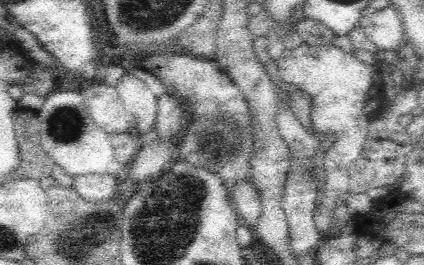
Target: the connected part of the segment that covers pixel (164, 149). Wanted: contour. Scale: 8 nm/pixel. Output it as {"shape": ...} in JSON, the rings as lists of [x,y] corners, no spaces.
{"shape":[[[159,136],[145,144],[130,161],[129,175],[136,183],[143,183],[163,173],[163,165],[176,160],[175,141],[161,140]]]}

